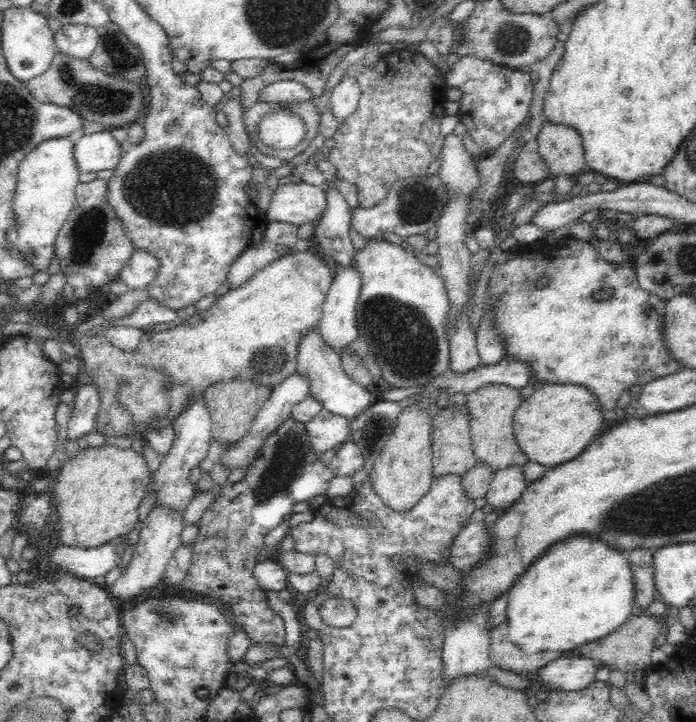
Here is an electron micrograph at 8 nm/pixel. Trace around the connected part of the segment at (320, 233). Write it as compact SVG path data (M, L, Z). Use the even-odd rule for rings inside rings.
M332 174L326 180L326 208L314 222L315 231L312 236L318 240L322 256L326 259L332 258L337 266L344 268L348 264L353 264L358 251L352 245L350 237L350 206L335 186L336 179L336 174Z

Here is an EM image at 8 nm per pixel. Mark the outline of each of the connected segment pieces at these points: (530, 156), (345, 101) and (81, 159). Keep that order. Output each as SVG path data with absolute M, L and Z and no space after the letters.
M536 138L528 139L518 151L516 162L514 162L514 178L518 184L524 183L533 186L537 181L552 176L549 165L539 153Z
M343 77L332 91L329 112L338 120L339 126L344 124L352 114L356 114L361 97L358 81L352 77Z
M110 130L79 134L74 143L74 158L78 170L82 172L100 172L114 168L121 159L122 150Z

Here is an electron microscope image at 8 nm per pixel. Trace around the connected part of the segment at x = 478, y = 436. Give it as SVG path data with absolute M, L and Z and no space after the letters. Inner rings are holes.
M488 382L467 396L466 403L471 416L469 423L474 455L478 462L488 463L494 473L511 465L523 466L529 462L514 434L513 416L525 398L521 390L522 388L514 388L507 384Z

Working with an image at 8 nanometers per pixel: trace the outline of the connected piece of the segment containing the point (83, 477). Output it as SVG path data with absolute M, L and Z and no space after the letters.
M104 442L103 446L82 447L74 457L64 462L52 493L55 509L60 517L60 542L68 546L94 548L102 546L104 542L110 542L112 538L130 534L139 520L138 509L150 483L151 473L147 465L142 451L134 451L132 448L125 450L107 442Z

